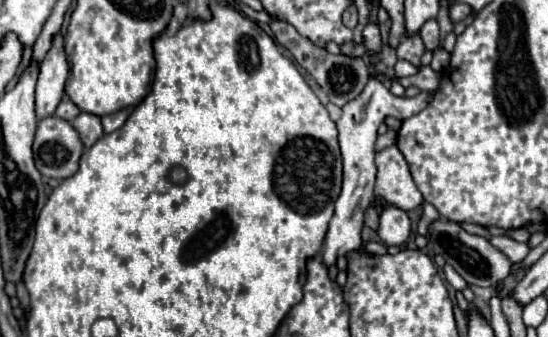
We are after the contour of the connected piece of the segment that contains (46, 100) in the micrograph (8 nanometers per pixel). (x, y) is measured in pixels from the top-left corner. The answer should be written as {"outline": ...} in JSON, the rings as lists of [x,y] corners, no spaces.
{"outline":[[[57,34],[53,40],[53,48],[47,52],[45,62],[41,62],[39,68],[39,80],[35,92],[37,120],[55,114],[55,108],[59,106],[65,94],[67,74],[69,74],[69,66],[63,50],[63,38],[61,34]]]}

